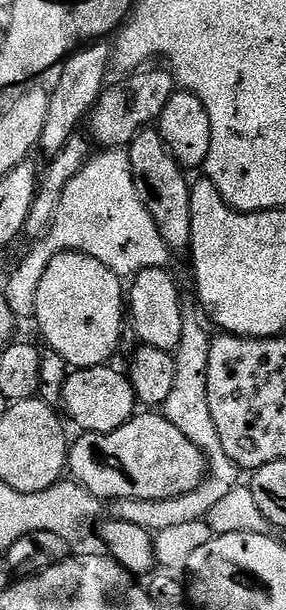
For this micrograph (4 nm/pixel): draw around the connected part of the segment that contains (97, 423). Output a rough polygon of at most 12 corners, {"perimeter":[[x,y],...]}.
{"perimeter":[[83,367],[63,389],[82,432],[109,434],[139,404],[128,374]]}

